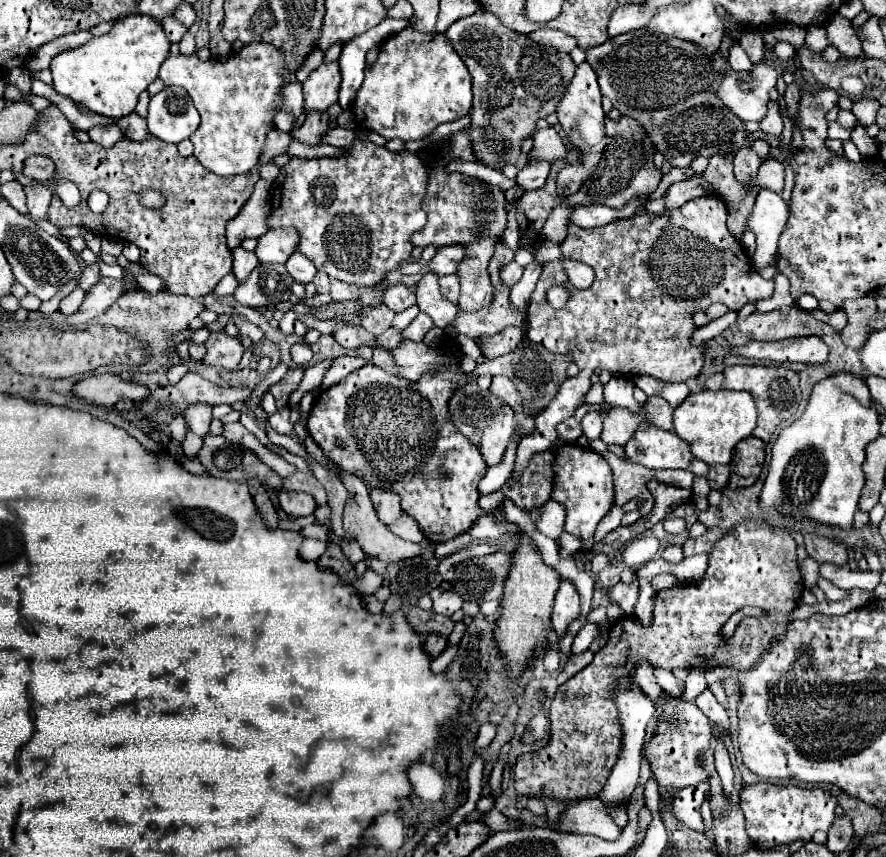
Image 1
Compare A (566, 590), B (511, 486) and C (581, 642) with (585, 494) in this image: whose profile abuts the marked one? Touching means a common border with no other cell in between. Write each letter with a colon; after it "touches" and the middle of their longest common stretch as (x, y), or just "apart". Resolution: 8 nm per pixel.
A: apart
B: touches (553, 476)
C: apart

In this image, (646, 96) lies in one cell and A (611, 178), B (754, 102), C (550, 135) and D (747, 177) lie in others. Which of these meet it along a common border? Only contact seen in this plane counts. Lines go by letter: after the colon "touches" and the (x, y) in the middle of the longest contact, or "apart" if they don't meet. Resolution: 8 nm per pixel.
A: touches (643, 129)
B: touches (724, 103)
C: apart
D: touches (752, 149)

